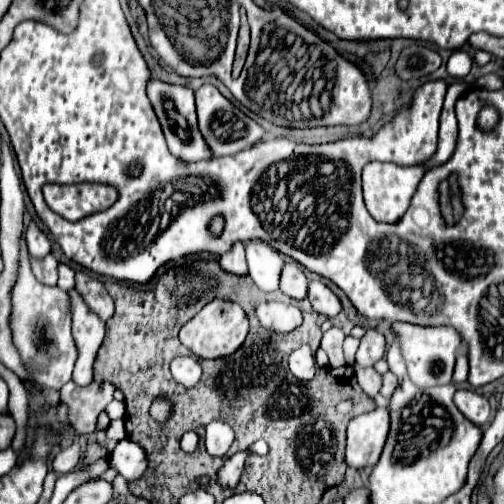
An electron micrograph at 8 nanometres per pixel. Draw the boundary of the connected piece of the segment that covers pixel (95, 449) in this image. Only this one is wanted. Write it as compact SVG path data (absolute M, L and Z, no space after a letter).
M89 443L87 445L87 451L85 451L85 463L97 459L97 457L103 457L103 455L109 455L109 451L97 443Z

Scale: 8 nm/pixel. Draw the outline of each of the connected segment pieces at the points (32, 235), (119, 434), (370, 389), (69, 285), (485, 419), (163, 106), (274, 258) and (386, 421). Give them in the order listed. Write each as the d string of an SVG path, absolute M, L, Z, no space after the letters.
M31 223L31 225L27 227L27 231L25 231L25 241L27 241L27 247L29 247L31 257L35 257L35 259L43 259L43 257L49 255L49 251L51 251L51 243L49 243L47 235L45 235L35 223Z
M123 419L111 421L111 425L109 425L105 435L107 435L109 441L121 441L121 439L125 439L127 437L127 433L125 433L125 421Z
M355 367L355 375L357 375L357 381L359 381L359 387L361 387L369 397L375 397L375 395L381 391L383 377L381 377L373 367L367 367L367 369L357 369L357 367Z
M59 265L59 283L61 289L71 291L75 287L75 271L69 265Z
M457 389L453 401L455 401L455 405L459 407L459 411L461 411L469 421L473 421L475 425L485 427L485 425L491 421L489 401L487 401L483 395L475 393L473 389Z
M151 79L147 85L147 95L151 99L151 105L161 121L165 139L167 139L167 147L169 151L179 157L181 161L201 161L201 159L211 159L213 153L207 147L207 141L203 139L199 127L197 127L197 117L195 117L195 99L193 99L193 91L185 85L169 85L163 81L155 81Z
M249 241L247 245L249 277L265 293L279 291L279 279L285 265L285 255L271 249L265 241Z
M377 407L351 419L347 427L347 465L359 469L369 463L377 463L389 435L389 427L391 417L387 407Z

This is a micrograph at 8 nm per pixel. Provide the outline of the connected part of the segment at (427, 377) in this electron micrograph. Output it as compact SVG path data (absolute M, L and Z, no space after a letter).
M393 323L391 329L399 335L401 351L407 363L409 377L419 387L433 387L451 383L457 347L461 343L461 335L451 327L419 327L413 323Z

